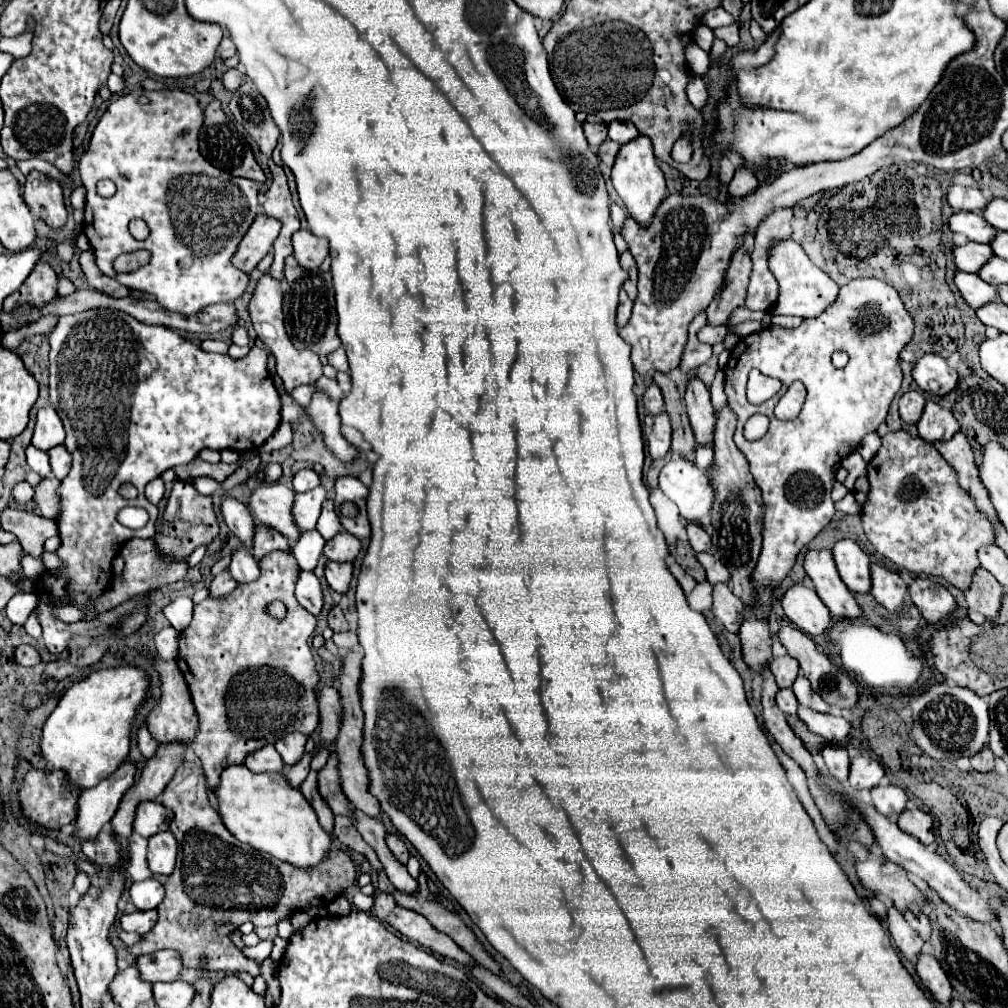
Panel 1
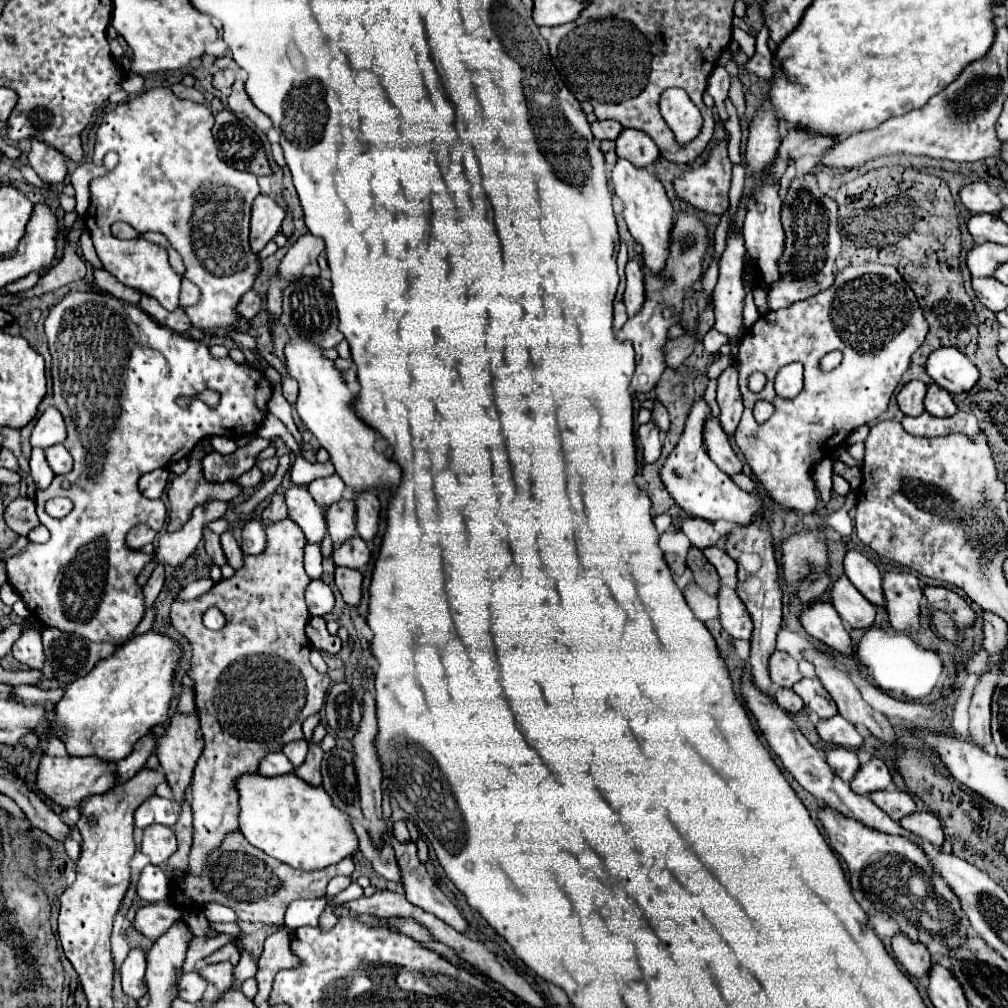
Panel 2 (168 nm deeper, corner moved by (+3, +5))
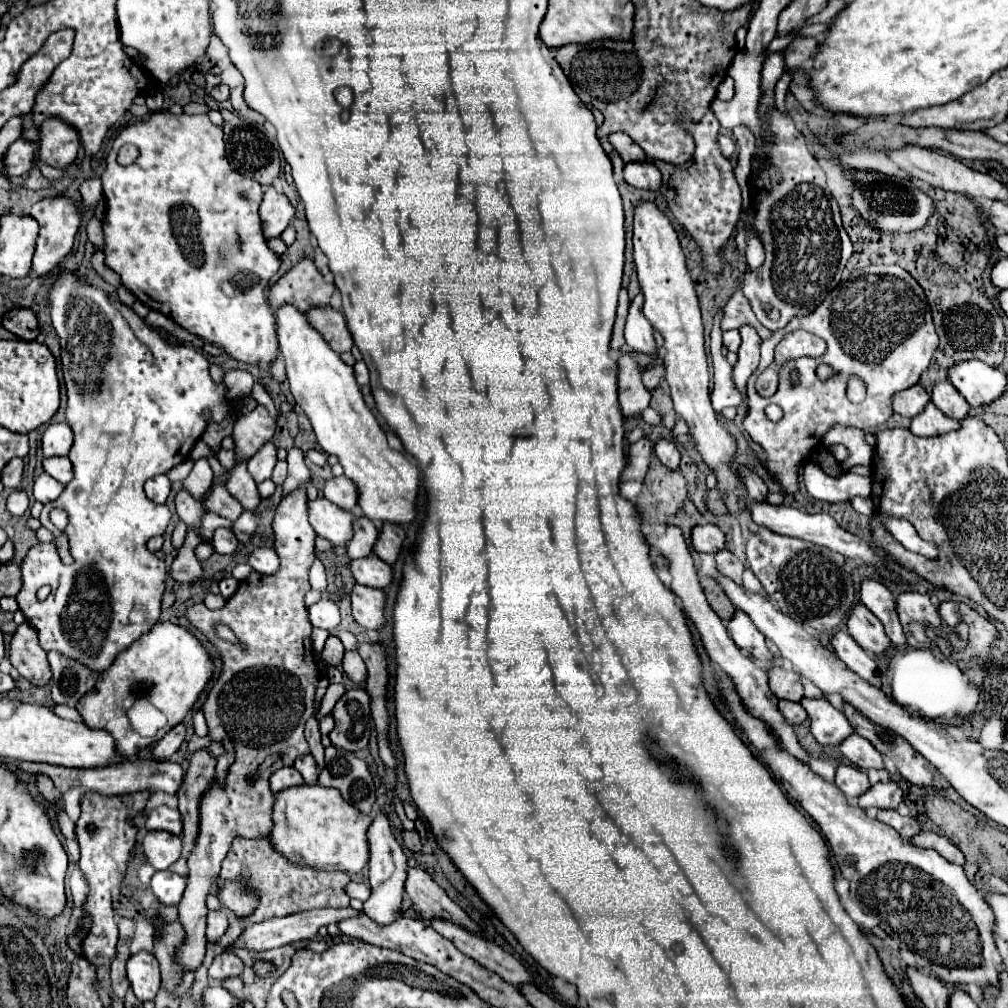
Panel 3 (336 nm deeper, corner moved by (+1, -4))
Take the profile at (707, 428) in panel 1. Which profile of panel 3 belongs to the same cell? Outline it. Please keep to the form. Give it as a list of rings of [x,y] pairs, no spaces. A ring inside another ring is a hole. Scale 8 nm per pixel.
[[[742,467],[742,479],[744,479],[744,483],[746,483],[746,489],[748,489],[748,493],[750,493],[750,499],[764,503],[764,501],[766,501],[766,495],[768,495],[766,483],[764,483],[756,473],[748,471],[746,467]]]

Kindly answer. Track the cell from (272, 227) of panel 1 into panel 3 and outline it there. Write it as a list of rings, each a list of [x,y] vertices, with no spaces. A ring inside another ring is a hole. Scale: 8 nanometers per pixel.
[[[274,187],[266,189],[262,205],[260,205],[260,219],[264,225],[264,235],[266,239],[278,237],[292,221],[294,217],[294,207],[290,205],[288,197]]]

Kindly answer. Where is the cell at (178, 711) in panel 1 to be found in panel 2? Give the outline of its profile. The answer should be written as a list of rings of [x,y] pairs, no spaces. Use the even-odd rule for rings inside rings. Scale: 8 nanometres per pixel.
[[[174,714],[170,724],[166,726],[164,734],[156,738],[156,756],[160,760],[160,766],[166,774],[166,782],[170,784],[178,804],[184,798],[184,792],[192,780],[192,770],[196,766],[198,756],[204,750],[204,742],[202,742],[202,734],[200,734],[200,720],[196,714]]]

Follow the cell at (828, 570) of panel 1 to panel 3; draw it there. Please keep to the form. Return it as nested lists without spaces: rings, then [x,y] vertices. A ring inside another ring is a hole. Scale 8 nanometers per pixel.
[[[856,605],[852,609],[846,621],[846,627],[848,627],[848,633],[854,637],[854,641],[872,655],[882,655],[892,645],[884,633],[882,623],[878,623],[878,619],[862,605]]]

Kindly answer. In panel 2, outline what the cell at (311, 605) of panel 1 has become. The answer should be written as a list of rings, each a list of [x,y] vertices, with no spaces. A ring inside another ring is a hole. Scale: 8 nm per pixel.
[[[310,580],[304,592],[304,598],[308,604],[310,616],[324,616],[334,606],[334,594],[330,586],[326,586],[322,580]]]

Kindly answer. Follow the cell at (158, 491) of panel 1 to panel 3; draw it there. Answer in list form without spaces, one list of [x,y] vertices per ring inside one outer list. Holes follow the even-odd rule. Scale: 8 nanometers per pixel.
[[[156,475],[156,477],[152,477],[152,479],[146,481],[144,489],[146,489],[146,495],[148,495],[152,501],[156,501],[156,503],[166,503],[166,497],[168,497],[168,493],[170,493],[170,481],[168,481],[166,475]]]

